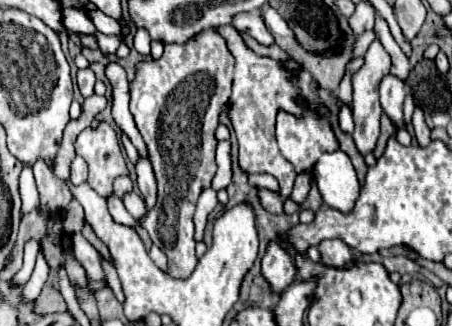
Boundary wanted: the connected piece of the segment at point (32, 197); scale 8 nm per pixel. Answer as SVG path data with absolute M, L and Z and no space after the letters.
M24 166L20 174L20 198L22 198L22 210L20 210L22 216L38 208L38 190L30 166Z

